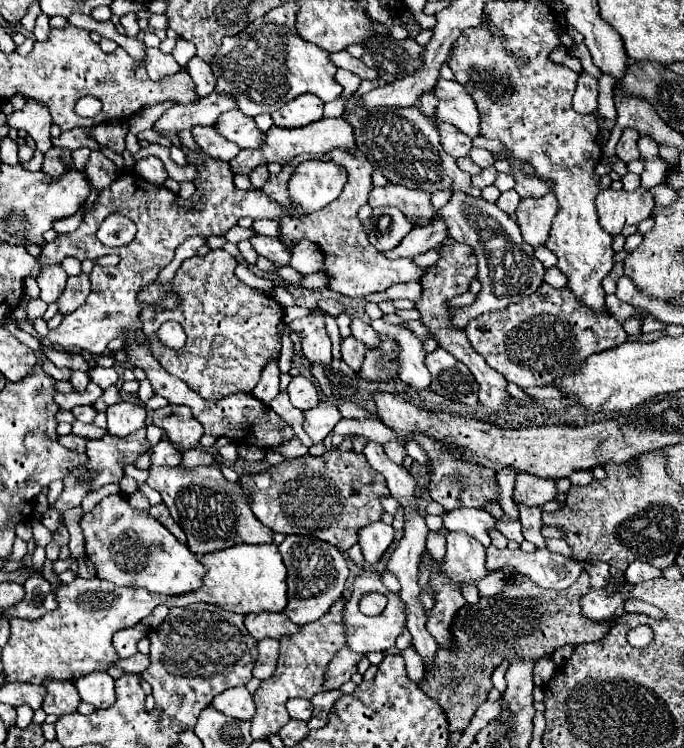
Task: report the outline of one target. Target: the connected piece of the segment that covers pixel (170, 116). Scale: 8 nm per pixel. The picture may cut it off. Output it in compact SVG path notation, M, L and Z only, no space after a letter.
M211 93L205 99L199 99L197 103L187 103L187 105L175 105L171 107L155 125L155 131L183 131L183 129L191 129L193 125L213 125L215 119L229 111L235 109L235 101L219 95L219 93Z

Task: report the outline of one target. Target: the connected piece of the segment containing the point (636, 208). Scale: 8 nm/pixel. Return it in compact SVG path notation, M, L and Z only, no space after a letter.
M603 189L597 199L597 215L601 227L609 235L619 235L625 225L637 225L651 215L655 207L655 199L651 191L635 189L635 191L613 191Z

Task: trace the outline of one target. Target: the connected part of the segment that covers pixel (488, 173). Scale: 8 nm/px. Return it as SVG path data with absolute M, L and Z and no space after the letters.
M487 167L487 169L483 169L479 175L473 175L473 177L471 177L471 183L473 183L473 187L477 187L477 189L483 189L483 187L489 187L489 185L493 185L493 181L495 181L495 175L497 175L495 167Z

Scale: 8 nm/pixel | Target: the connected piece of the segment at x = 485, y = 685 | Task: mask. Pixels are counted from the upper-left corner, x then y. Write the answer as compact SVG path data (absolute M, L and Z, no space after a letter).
M585 571L579 575L579 579L571 587L567 587L563 591L541 589L525 575L511 575L511 577L505 577L505 587L501 593L497 593L493 597L479 597L479 601L475 605L465 605L461 611L457 611L457 619L453 619L453 627L451 627L453 647L437 649L433 667L425 667L425 677L419 683L419 687L431 699L437 699L437 703L443 707L443 711L449 719L449 731L463 731L469 725L473 713L487 699L487 693L493 687L493 683L491 683L493 669L499 667L503 663L503 659L537 661L545 655L553 655L563 645L577 647L583 643L593 643L593 641L599 641L601 637L605 637L605 633L609 633L613 623L589 623L589 619L585 619L581 615L579 603L581 603L581 595L585 595L585 591L589 591L589 575Z

